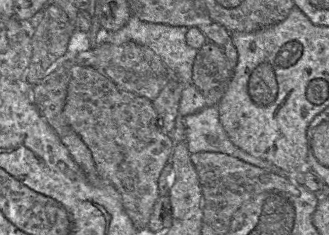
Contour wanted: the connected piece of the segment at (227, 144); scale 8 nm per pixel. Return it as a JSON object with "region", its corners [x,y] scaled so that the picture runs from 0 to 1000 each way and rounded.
{"region":[[[632,447],[590,485],[556,498],[556,511],[565,540],[562,600],[581,655],[681,651],[881,766],[878,732],[760,660],[705,609],[669,519],[660,451]]]}

